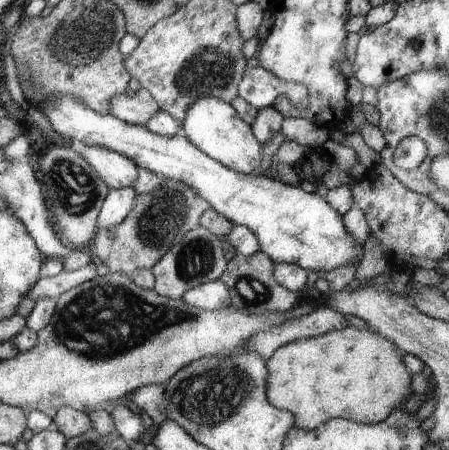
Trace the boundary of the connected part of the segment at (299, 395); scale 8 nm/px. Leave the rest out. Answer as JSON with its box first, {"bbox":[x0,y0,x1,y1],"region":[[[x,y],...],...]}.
{"bbox":[265,326,412,429],"region":[[[353,326],[333,330],[329,333],[289,342],[278,348],[265,362],[268,370],[268,400],[285,411],[290,411],[296,422],[294,426],[304,429],[317,429],[330,418],[350,418],[357,423],[373,425],[387,419],[398,405],[408,400],[412,374],[404,363],[404,358],[393,348],[393,342],[380,333],[360,330]]]}

